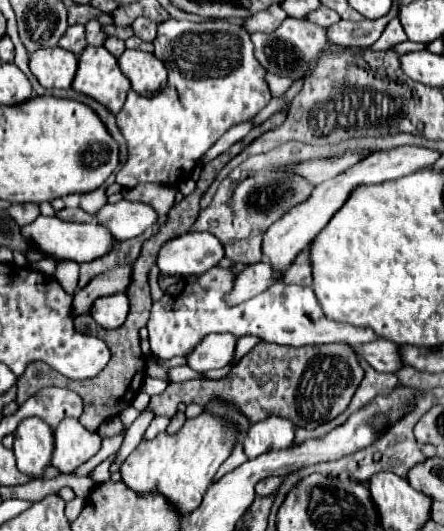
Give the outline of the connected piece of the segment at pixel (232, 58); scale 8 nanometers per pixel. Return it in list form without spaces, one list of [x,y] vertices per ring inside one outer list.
[[[167,20],[159,24],[157,38],[153,42],[155,56],[165,64],[169,72],[167,86],[155,96],[127,94],[127,100],[117,114],[117,124],[127,140],[129,158],[117,174],[117,184],[123,188],[135,188],[141,182],[157,182],[177,186],[185,182],[199,162],[199,158],[233,126],[251,120],[271,100],[267,82],[263,82],[263,66],[255,62],[253,44],[249,32],[243,26],[235,26],[227,20],[205,20],[205,22],[179,22]]]

